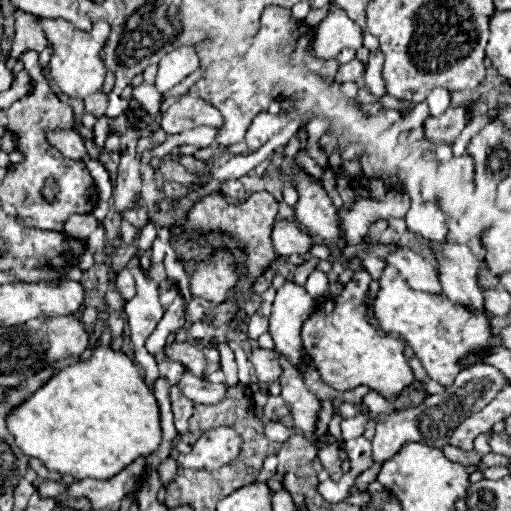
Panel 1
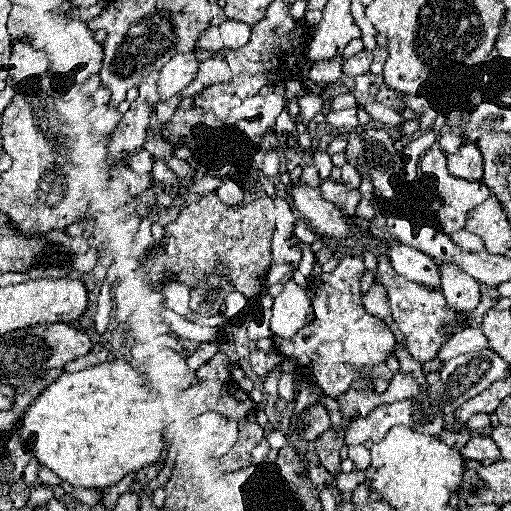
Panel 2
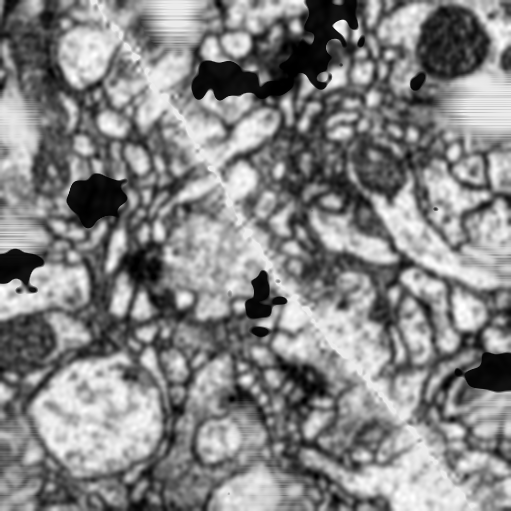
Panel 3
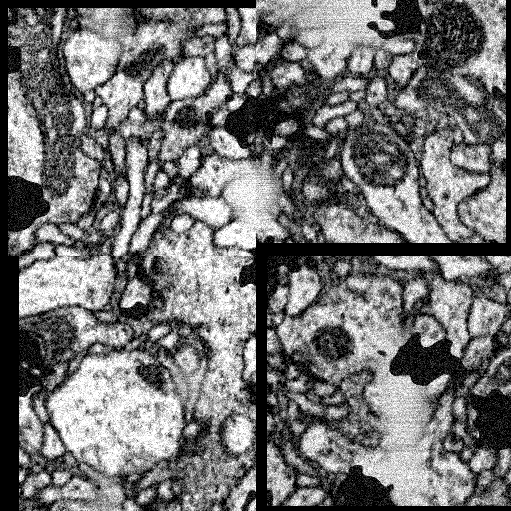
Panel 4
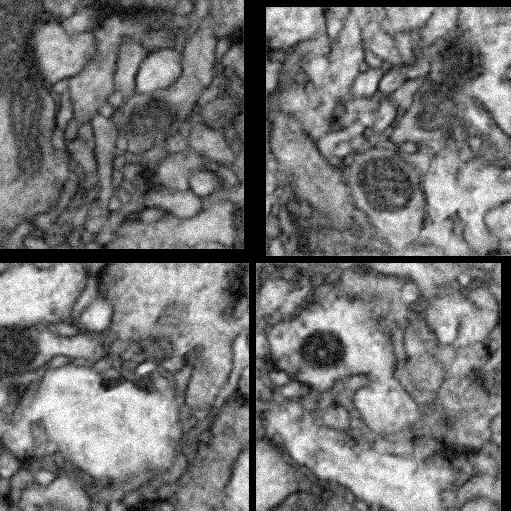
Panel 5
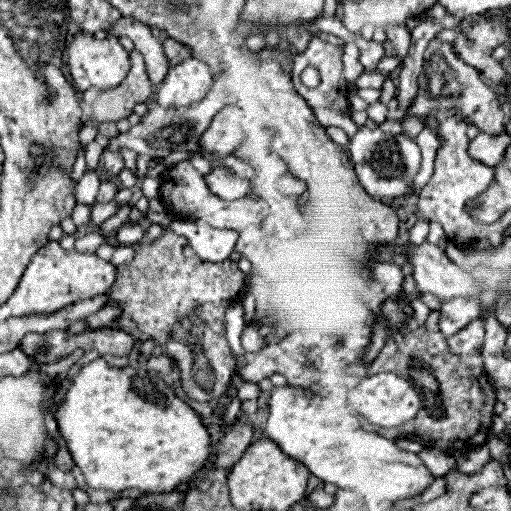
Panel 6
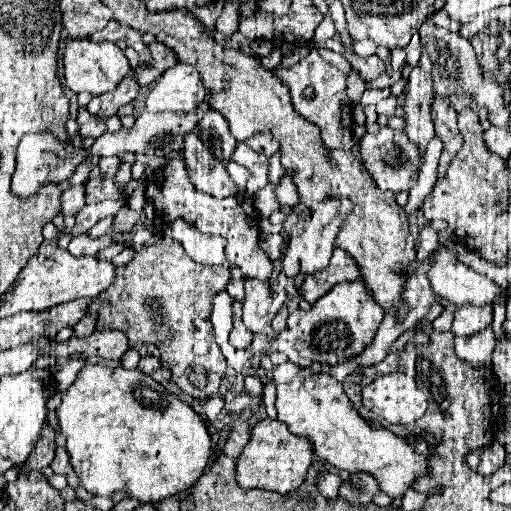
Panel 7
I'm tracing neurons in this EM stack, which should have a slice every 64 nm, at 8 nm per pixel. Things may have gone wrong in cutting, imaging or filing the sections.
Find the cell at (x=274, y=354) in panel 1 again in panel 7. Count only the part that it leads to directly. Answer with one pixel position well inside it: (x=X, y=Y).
(x=240, y=338)

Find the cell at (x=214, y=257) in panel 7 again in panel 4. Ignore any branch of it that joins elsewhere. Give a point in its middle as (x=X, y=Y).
(x=254, y=231)

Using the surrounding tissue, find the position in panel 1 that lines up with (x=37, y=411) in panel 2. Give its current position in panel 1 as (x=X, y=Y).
(x=41, y=406)

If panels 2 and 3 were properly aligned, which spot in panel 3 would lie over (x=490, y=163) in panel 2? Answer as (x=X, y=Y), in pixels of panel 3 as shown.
(x=493, y=176)

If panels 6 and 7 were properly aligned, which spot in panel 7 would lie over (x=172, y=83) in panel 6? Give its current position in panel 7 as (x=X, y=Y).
(x=164, y=85)

